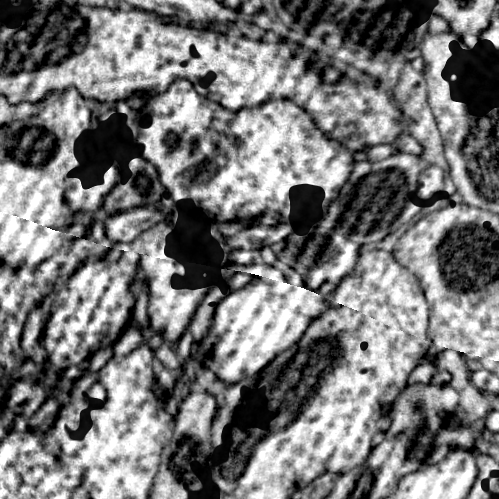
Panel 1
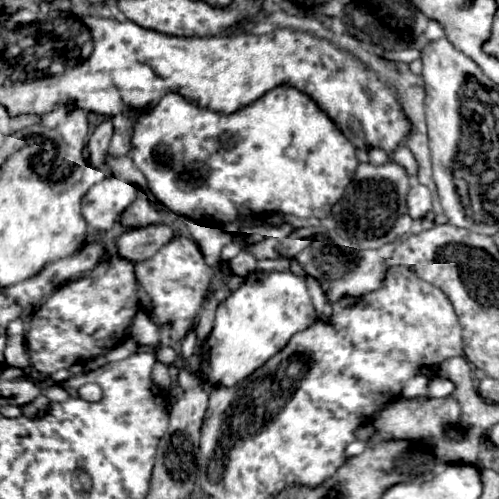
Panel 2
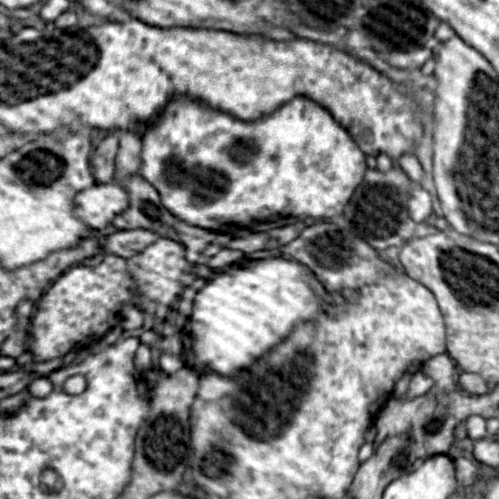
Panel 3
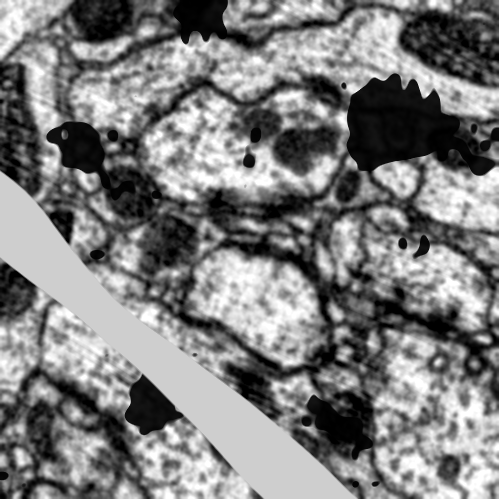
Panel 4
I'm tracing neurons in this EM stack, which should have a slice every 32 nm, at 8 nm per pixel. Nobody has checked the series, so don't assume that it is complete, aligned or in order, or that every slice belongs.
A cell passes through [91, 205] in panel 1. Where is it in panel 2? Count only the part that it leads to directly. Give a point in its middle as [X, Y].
[104, 203]

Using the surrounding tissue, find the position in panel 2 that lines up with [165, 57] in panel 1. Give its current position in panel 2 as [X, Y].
[158, 72]

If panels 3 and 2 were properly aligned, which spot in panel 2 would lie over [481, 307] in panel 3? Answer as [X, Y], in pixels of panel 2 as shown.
[496, 307]

